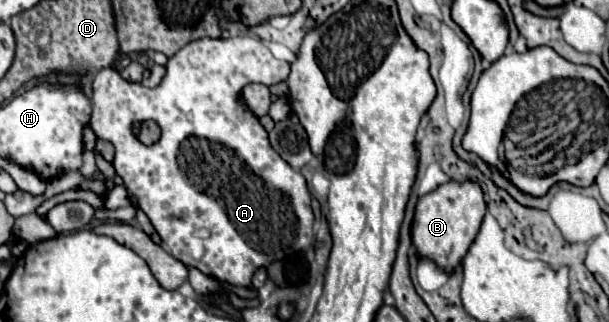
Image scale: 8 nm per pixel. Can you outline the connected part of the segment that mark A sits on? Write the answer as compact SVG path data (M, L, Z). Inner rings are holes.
M239 36L189 42L169 58L167 74L157 88L127 82L115 68L99 70L93 80L91 128L97 138L109 140L115 146L115 172L133 194L137 208L149 216L173 258L181 260L187 268L197 268L231 286L253 288L251 278L261 266L283 260L293 250L307 252L315 246L315 218L307 180L271 148L259 118L241 100L241 88L245 84L259 82L270 87L283 82L287 76L289 64L277 60L263 40ZM135 120L155 120L161 128L159 142L153 146L141 144L131 132Z

